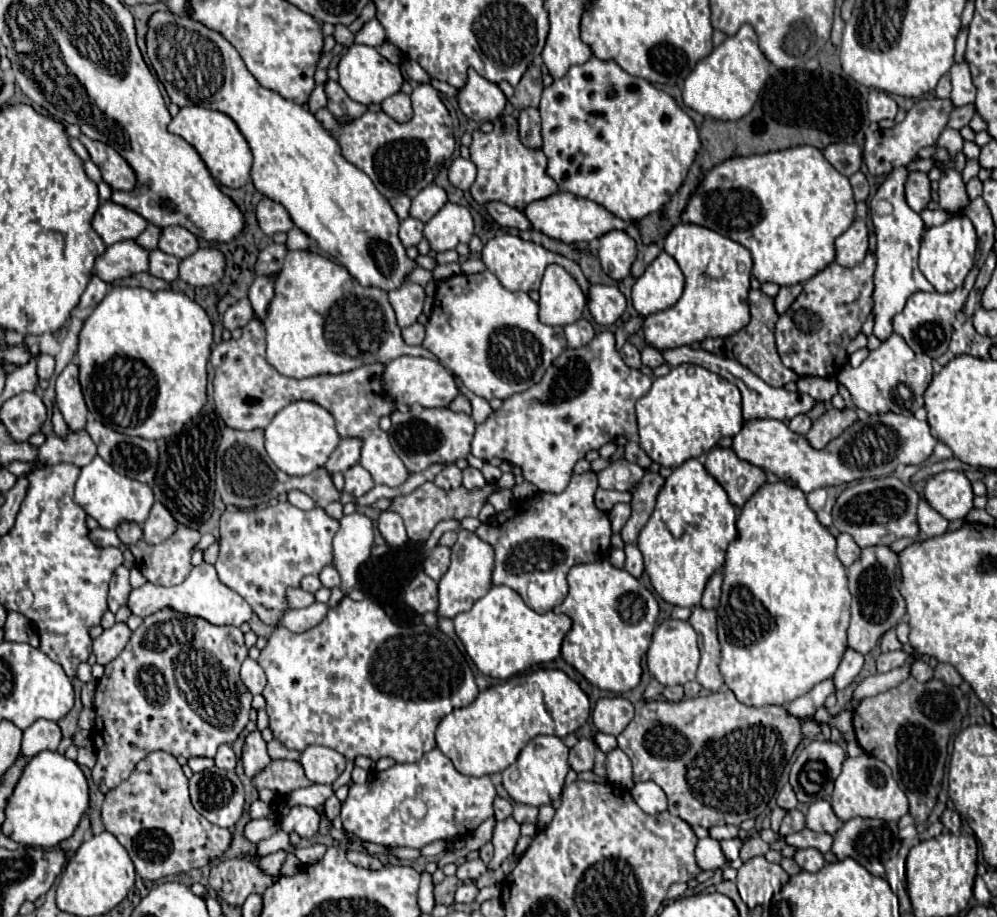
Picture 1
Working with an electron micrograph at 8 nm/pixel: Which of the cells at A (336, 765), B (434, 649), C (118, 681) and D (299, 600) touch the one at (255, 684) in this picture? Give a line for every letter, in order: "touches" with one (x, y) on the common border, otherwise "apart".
A: apart
B: touches (265, 675)
C: touches (241, 678)
D: apart

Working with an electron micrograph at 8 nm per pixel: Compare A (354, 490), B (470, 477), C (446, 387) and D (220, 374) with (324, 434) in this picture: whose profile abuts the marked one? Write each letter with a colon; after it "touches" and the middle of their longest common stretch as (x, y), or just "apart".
A: apart
B: apart
C: apart
D: touches (315, 403)

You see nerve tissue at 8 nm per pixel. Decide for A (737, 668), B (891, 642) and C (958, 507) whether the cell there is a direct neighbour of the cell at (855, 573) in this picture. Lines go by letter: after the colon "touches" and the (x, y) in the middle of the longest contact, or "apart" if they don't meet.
A: touches (850, 606)
B: touches (884, 633)
C: apart

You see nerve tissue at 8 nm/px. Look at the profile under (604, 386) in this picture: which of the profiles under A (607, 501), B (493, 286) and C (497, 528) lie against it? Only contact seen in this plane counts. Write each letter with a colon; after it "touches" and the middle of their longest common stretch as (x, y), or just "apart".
A: apart
B: touches (539, 380)
C: touches (560, 491)

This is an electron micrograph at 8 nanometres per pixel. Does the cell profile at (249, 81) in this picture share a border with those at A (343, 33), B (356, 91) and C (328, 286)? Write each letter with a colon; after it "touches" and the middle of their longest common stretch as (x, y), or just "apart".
A: apart
B: apart
C: touches (351, 275)

